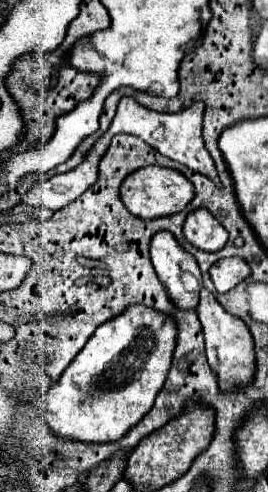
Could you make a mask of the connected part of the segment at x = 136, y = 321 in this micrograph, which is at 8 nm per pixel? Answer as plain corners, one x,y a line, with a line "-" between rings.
141,303
129,305
123,313
99,325
85,347
71,361
71,365
63,371
61,381
57,381
49,391
43,393
43,415
51,429
61,437
85,443
109,443
123,437
127,429
137,425
141,417
149,413
157,393
167,379
177,341
175,327
177,325
169,315

